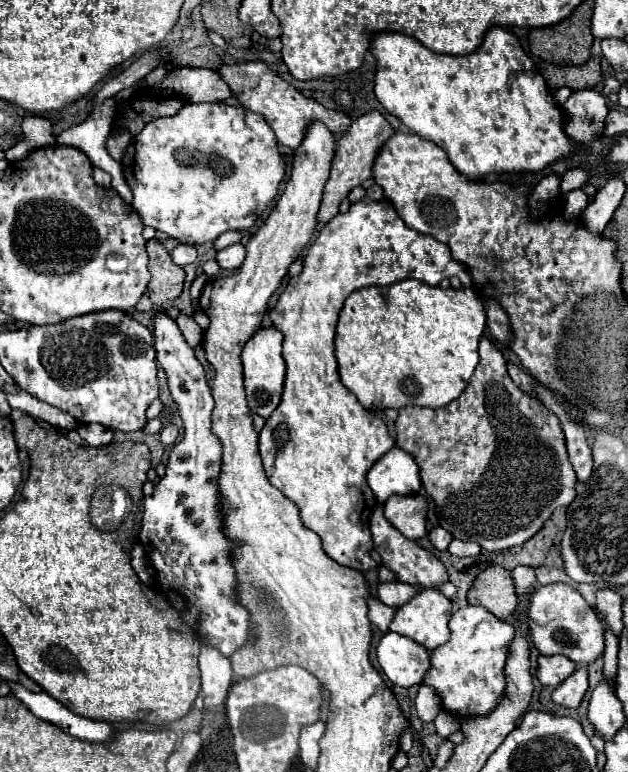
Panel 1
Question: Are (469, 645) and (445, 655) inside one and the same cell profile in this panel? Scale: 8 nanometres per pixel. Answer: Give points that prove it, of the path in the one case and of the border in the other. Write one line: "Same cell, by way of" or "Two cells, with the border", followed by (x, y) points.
Same cell, by way of (464, 651)

